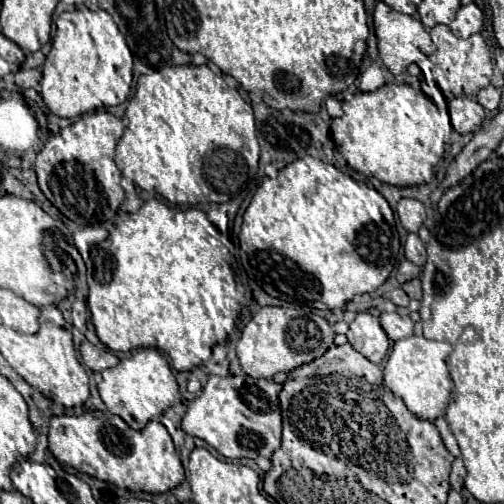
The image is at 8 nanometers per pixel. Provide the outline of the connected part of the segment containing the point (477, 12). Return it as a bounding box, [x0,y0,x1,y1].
[450,3,482,39]

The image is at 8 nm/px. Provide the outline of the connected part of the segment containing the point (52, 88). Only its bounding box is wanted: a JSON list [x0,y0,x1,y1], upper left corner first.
[40,9,134,117]

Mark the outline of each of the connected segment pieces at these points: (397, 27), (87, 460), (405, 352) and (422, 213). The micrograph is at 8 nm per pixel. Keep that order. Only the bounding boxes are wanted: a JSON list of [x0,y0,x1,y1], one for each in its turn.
[[373,3,436,75],[48,411,184,493],[384,337,454,421],[396,199,426,233]]

